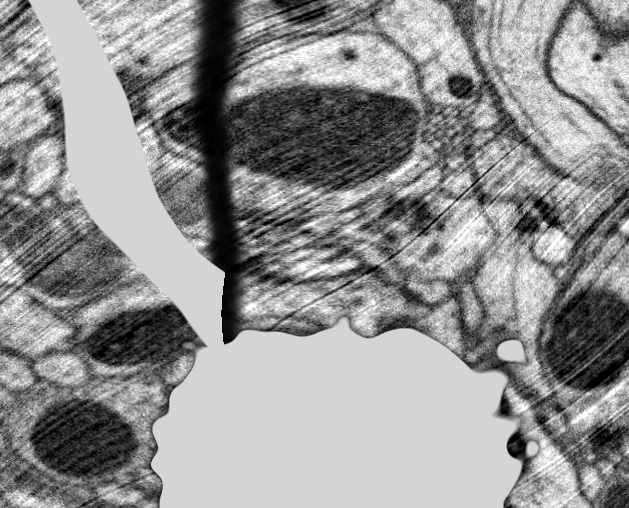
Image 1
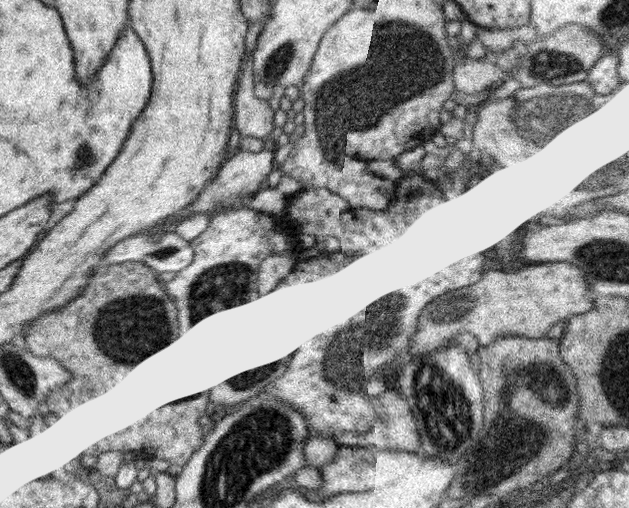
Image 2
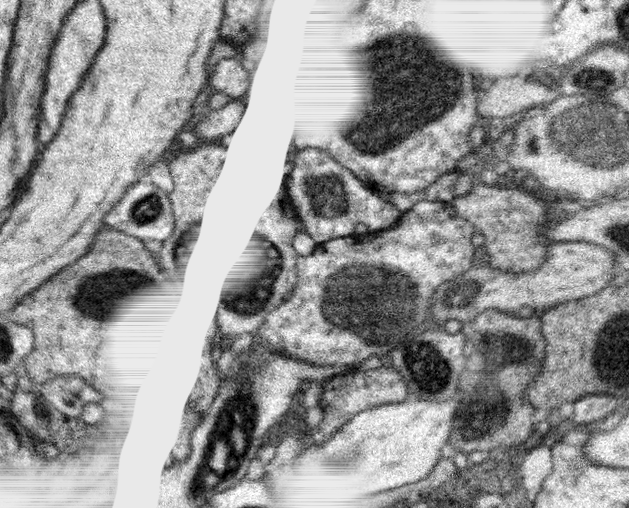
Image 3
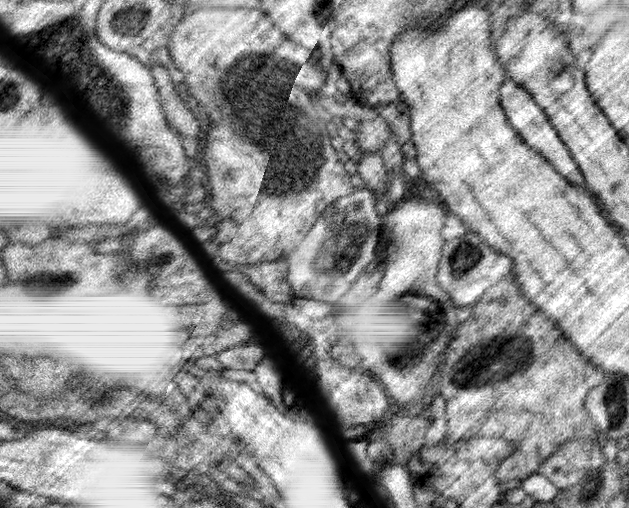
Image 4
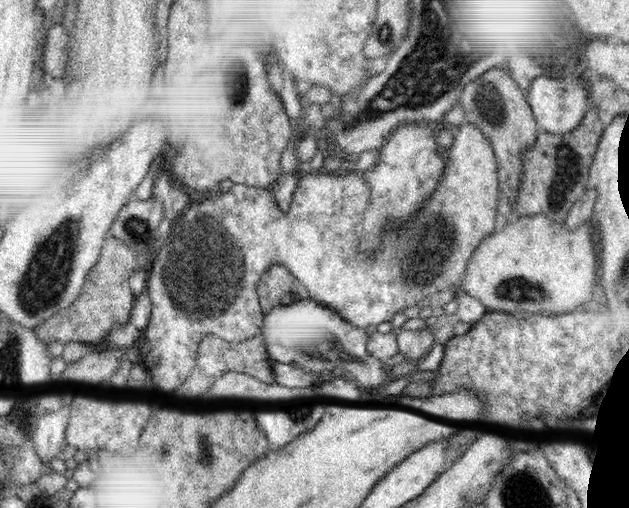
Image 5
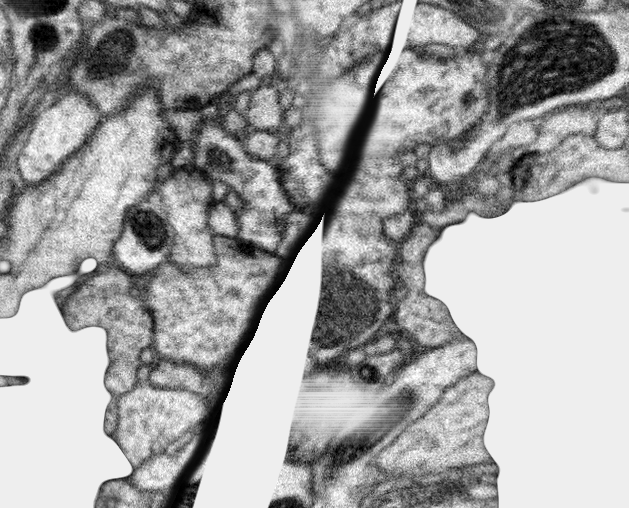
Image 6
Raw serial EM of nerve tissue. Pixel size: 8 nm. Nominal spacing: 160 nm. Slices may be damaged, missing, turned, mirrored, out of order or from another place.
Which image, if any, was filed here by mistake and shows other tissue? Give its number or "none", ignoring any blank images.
none

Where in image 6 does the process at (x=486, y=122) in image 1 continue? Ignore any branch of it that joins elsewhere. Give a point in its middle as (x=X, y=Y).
(x=265, y=113)

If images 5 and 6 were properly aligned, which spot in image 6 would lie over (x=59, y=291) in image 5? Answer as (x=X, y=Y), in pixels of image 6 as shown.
(x=313, y=465)

